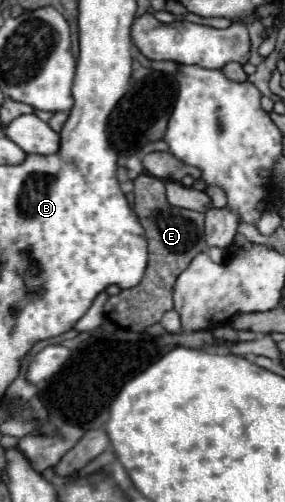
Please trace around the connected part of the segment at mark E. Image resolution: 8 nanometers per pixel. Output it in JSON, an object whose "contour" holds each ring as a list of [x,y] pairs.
{"contour":[[[142,173],[140,177],[134,179],[134,195],[136,195],[134,211],[148,237],[148,251],[150,251],[148,269],[140,285],[110,297],[104,303],[104,313],[118,327],[142,333],[150,325],[158,323],[166,311],[172,309],[172,289],[176,277],[186,269],[186,265],[190,265],[190,261],[198,253],[204,251],[206,243],[204,243],[204,213],[172,207],[166,201],[162,179]]]}

